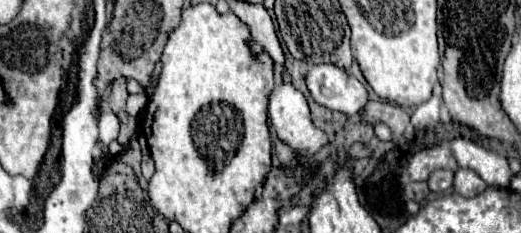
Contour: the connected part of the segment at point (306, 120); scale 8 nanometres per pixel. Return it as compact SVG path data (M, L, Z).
M277 81L275 89L269 95L269 119L271 119L271 125L273 125L275 133L277 133L277 137L283 143L287 143L289 147L293 147L297 159L301 159L301 161L313 157L323 145L330 144L326 134L313 125L311 113L309 113L309 107L307 107L307 101L305 101L303 93L297 91L291 83Z

